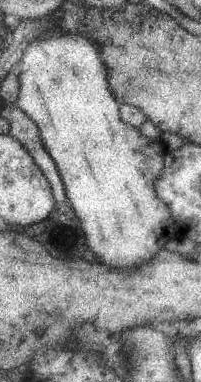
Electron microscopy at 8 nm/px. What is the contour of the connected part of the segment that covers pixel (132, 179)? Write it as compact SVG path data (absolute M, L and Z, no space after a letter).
M65 32L65 34L52 34L33 37L33 39L27 43L26 48L23 50L23 55L16 65L16 70L20 75L20 90L19 100L17 106L24 110L39 127L41 138L45 148L49 151L49 154L53 157L53 160L57 162L59 172L63 177L65 186L67 186L67 194L69 194L69 200L73 202L73 208L83 224L83 230L87 234L87 242L91 246L93 252L97 252L97 256L103 258L103 262L107 262L107 266L118 269L139 268L139 266L145 266L147 262L151 262L161 250L165 249L165 239L174 233L175 218L173 218L173 210L167 206L165 200L157 198L157 180L161 178L161 174L165 170L165 155L168 153L165 144L162 139L157 140L161 143L163 148L162 160L160 158L151 159L143 155L143 150L147 146L147 142L153 143L143 136L140 128L132 127L129 124L125 124L121 120L121 114L119 114L119 102L113 94L111 83L109 82L108 66L105 64L103 58L101 58L100 46L91 40L91 38L85 38L85 35L71 34L71 32Z

